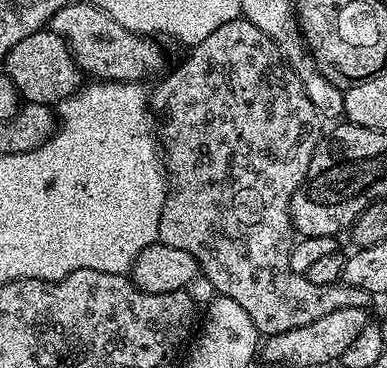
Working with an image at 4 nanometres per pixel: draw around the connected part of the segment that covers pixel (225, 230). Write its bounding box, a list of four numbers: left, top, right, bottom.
[150,17,370,335]

